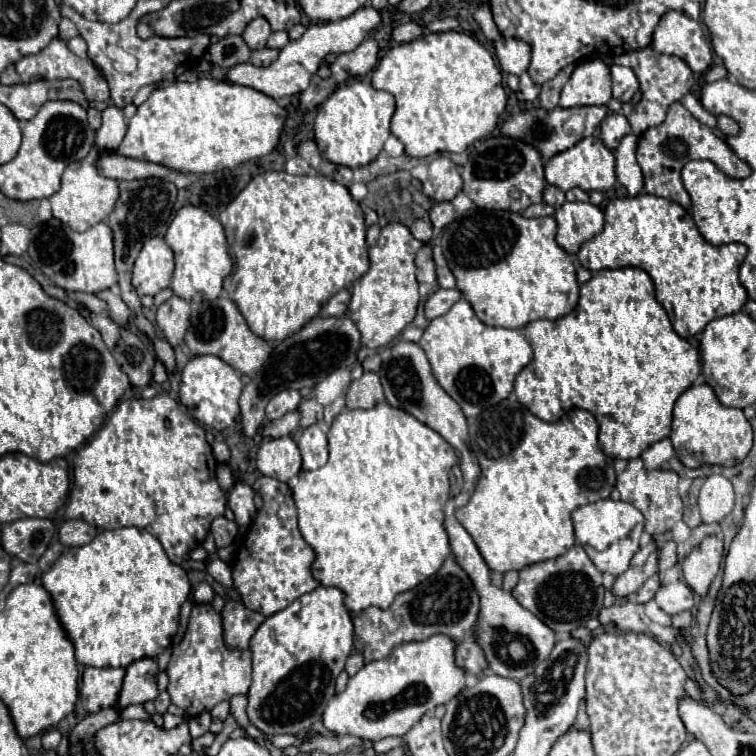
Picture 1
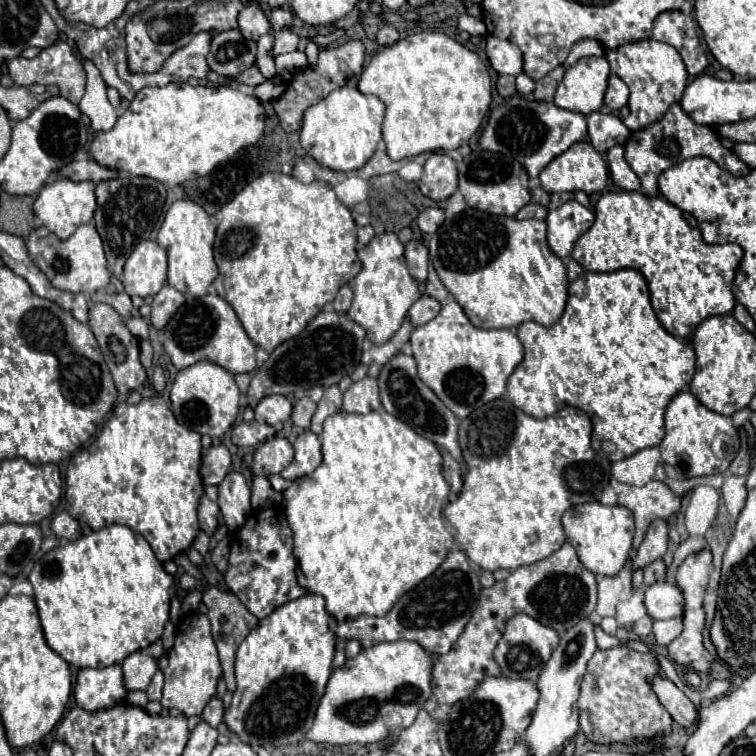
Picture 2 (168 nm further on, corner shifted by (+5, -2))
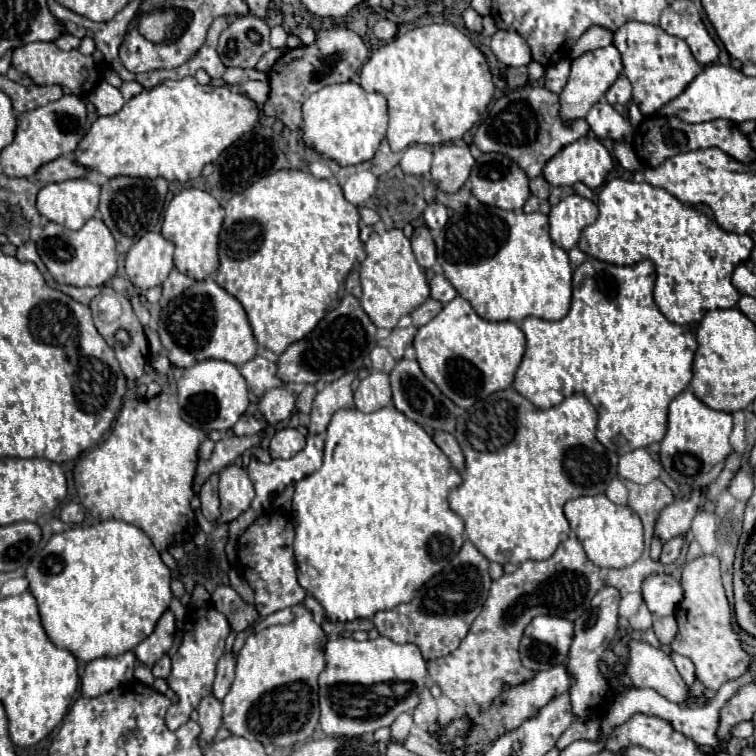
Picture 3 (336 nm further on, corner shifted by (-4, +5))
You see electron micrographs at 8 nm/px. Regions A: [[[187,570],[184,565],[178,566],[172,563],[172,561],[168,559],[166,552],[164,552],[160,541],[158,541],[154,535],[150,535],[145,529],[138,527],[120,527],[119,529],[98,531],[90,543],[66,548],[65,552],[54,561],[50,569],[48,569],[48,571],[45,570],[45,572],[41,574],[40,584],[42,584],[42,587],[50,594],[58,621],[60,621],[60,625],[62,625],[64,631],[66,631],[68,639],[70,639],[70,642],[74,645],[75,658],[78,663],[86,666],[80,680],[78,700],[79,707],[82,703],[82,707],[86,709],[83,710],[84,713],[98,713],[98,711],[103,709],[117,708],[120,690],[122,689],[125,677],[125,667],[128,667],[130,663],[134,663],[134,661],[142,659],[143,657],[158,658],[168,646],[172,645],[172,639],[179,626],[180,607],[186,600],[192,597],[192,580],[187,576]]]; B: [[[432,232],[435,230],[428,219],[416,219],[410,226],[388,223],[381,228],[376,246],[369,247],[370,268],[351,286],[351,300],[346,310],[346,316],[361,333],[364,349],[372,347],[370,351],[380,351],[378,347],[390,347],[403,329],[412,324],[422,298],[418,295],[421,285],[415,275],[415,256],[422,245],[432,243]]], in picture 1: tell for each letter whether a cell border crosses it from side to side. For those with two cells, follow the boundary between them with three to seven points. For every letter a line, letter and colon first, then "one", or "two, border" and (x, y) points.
A: two, border (86, 666), (105, 666), (124, 668)
B: two, border (409, 226), (409, 232), (417, 240), (425, 243)

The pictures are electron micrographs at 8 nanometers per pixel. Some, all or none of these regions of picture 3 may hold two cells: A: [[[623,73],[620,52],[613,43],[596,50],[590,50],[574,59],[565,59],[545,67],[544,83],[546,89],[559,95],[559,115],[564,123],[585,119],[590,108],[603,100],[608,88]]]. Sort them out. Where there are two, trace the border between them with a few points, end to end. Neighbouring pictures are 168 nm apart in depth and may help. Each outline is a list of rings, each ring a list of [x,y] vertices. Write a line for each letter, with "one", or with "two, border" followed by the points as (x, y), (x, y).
A: two, border (571, 59), (570, 71), (559, 95)

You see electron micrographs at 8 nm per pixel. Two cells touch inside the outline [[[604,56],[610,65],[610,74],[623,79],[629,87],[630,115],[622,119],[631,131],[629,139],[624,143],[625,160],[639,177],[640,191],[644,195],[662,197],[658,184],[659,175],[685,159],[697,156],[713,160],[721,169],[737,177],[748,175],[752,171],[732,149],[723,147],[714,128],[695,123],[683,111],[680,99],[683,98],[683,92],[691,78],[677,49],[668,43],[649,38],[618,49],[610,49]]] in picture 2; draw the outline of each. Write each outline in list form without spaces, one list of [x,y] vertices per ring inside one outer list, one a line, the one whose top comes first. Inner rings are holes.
[[[645,39],[637,43],[610,49],[604,55],[610,65],[610,74],[615,74],[629,87],[628,107],[630,115],[622,119],[629,131],[638,131],[660,121],[670,105],[680,102],[690,82],[686,65],[677,49],[656,39]]]
[[[675,102],[670,105],[660,121],[630,133],[629,139],[624,143],[625,160],[639,177],[639,182],[641,182],[640,191],[648,197],[662,197],[658,180],[663,171],[682,163],[685,159],[692,159],[697,156],[704,156],[713,160],[715,164],[731,173],[731,175],[737,177],[748,175],[752,170],[746,163],[740,161],[732,149],[723,147],[720,139],[714,128],[695,123],[683,111],[680,102]]]

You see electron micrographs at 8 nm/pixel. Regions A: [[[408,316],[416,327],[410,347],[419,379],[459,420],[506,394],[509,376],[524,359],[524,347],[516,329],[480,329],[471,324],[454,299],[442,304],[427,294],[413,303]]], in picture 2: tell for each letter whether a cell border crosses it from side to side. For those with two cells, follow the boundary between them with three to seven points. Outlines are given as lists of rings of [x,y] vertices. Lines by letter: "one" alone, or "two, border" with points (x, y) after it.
A: two, border (443, 304), (431, 320), (416, 328)

